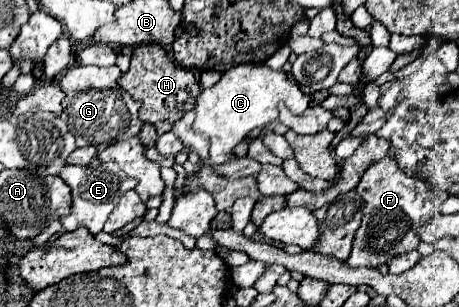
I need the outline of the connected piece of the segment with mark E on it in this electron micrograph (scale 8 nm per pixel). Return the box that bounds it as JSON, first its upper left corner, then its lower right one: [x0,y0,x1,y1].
[59,158,137,234]

